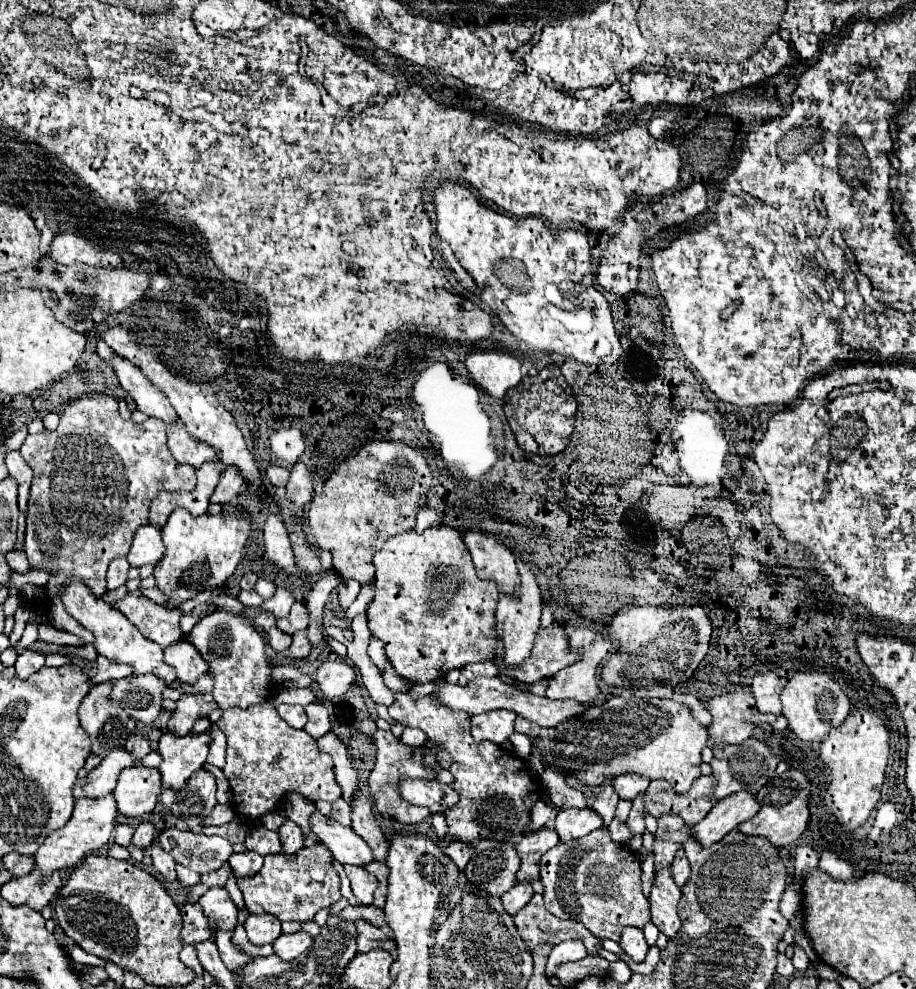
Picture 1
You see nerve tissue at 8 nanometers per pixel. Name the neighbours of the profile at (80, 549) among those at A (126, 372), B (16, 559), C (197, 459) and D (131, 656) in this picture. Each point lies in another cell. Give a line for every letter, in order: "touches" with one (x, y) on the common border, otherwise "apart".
A: touches (159, 419)
B: touches (27, 558)
C: touches (171, 452)
D: touches (81, 582)

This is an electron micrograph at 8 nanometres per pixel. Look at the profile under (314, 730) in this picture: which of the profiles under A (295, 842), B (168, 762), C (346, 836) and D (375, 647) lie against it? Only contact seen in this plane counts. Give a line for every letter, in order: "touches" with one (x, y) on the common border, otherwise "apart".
A: apart
B: apart
C: apart
D: apart

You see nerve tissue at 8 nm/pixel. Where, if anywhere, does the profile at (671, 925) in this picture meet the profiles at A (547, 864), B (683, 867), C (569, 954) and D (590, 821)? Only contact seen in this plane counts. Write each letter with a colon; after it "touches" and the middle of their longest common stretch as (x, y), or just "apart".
A: touches (650, 908)
B: touches (673, 879)
C: apart
D: apart

